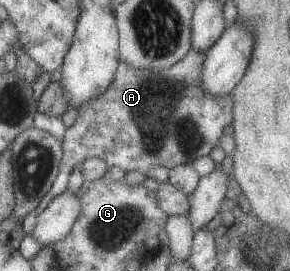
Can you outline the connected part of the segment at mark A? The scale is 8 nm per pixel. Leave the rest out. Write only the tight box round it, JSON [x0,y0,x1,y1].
[35,48,233,215]

